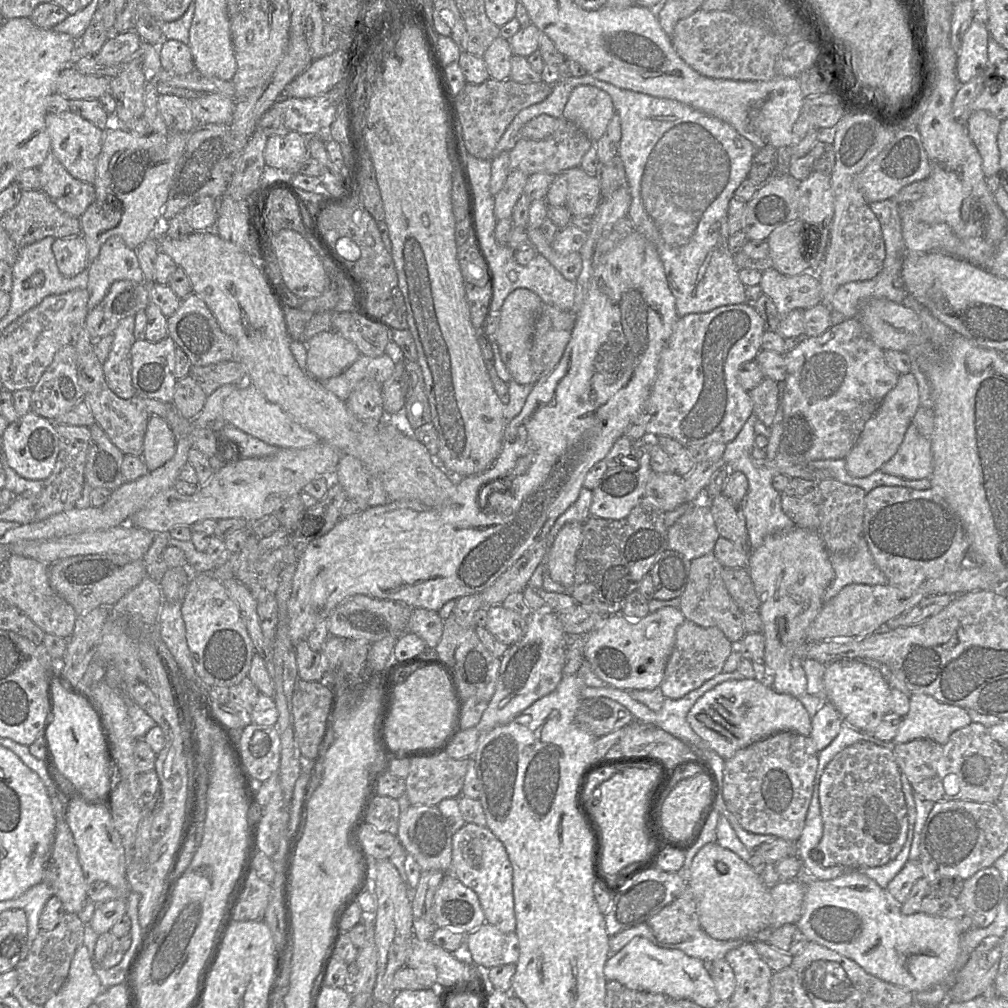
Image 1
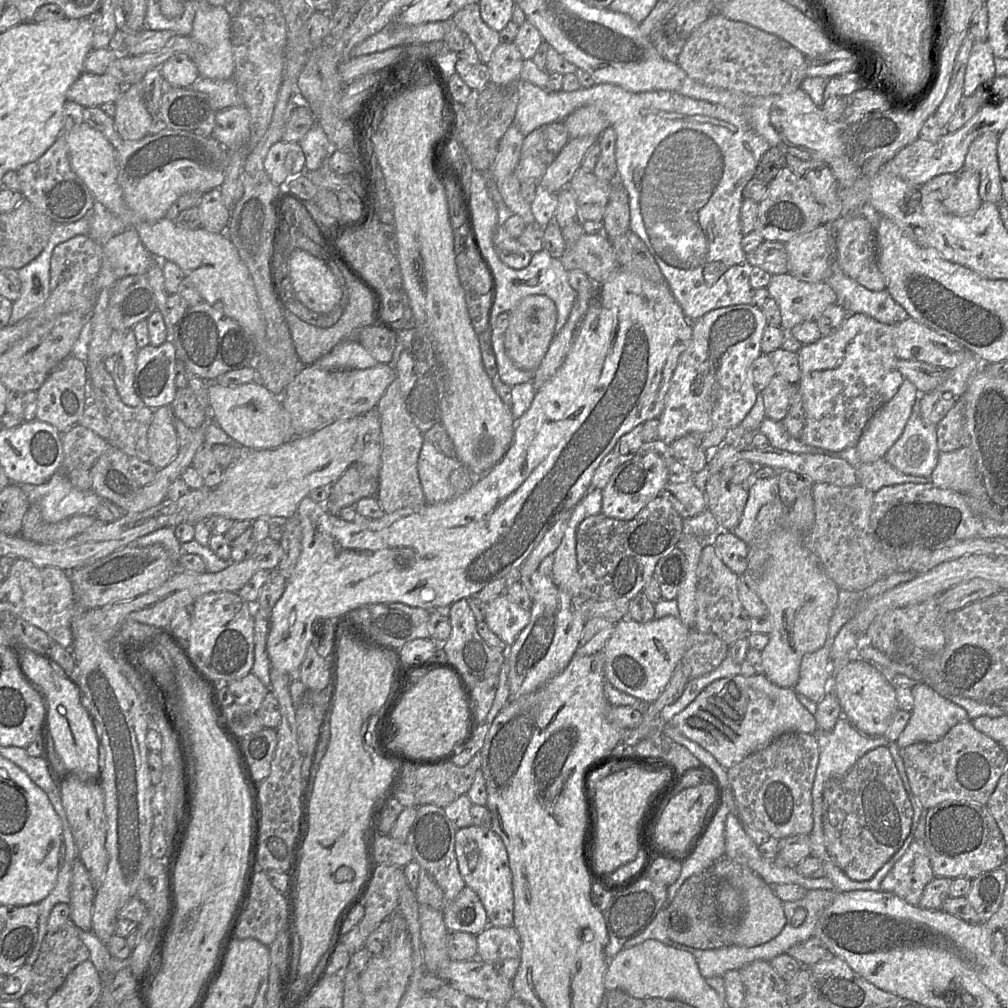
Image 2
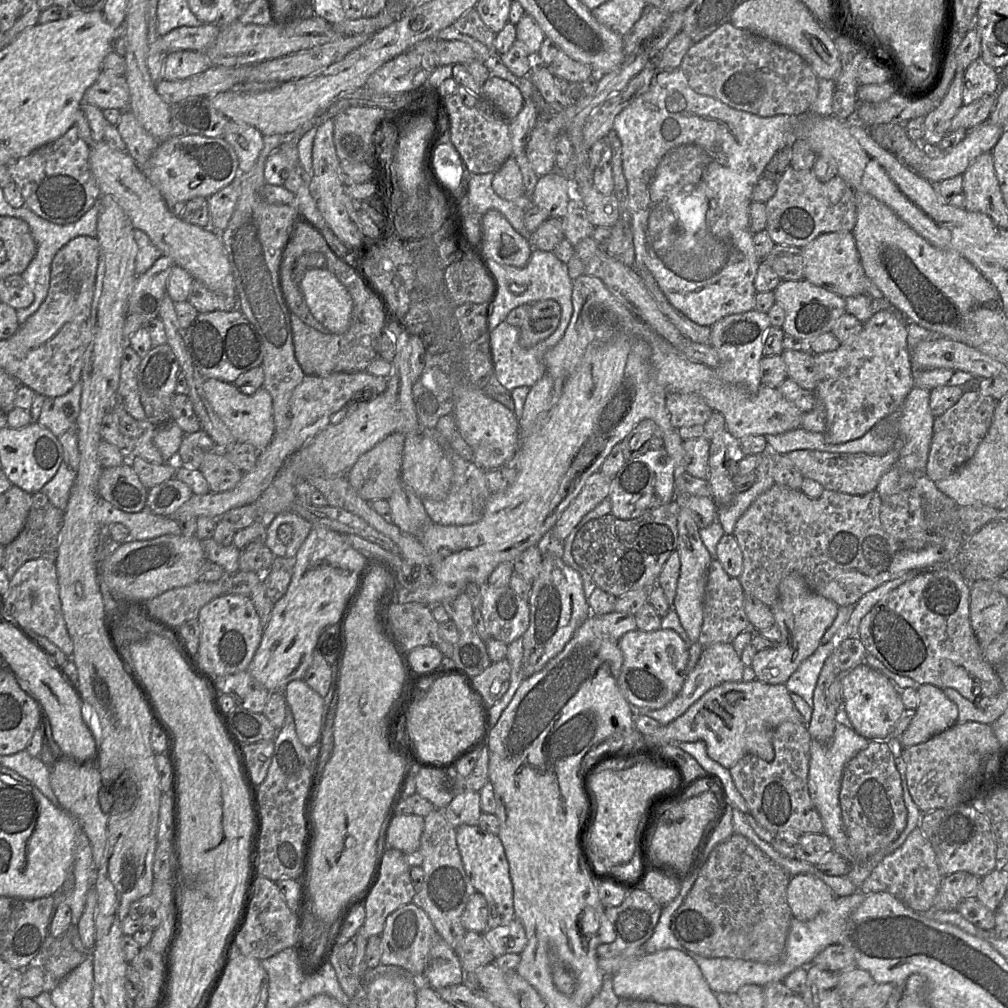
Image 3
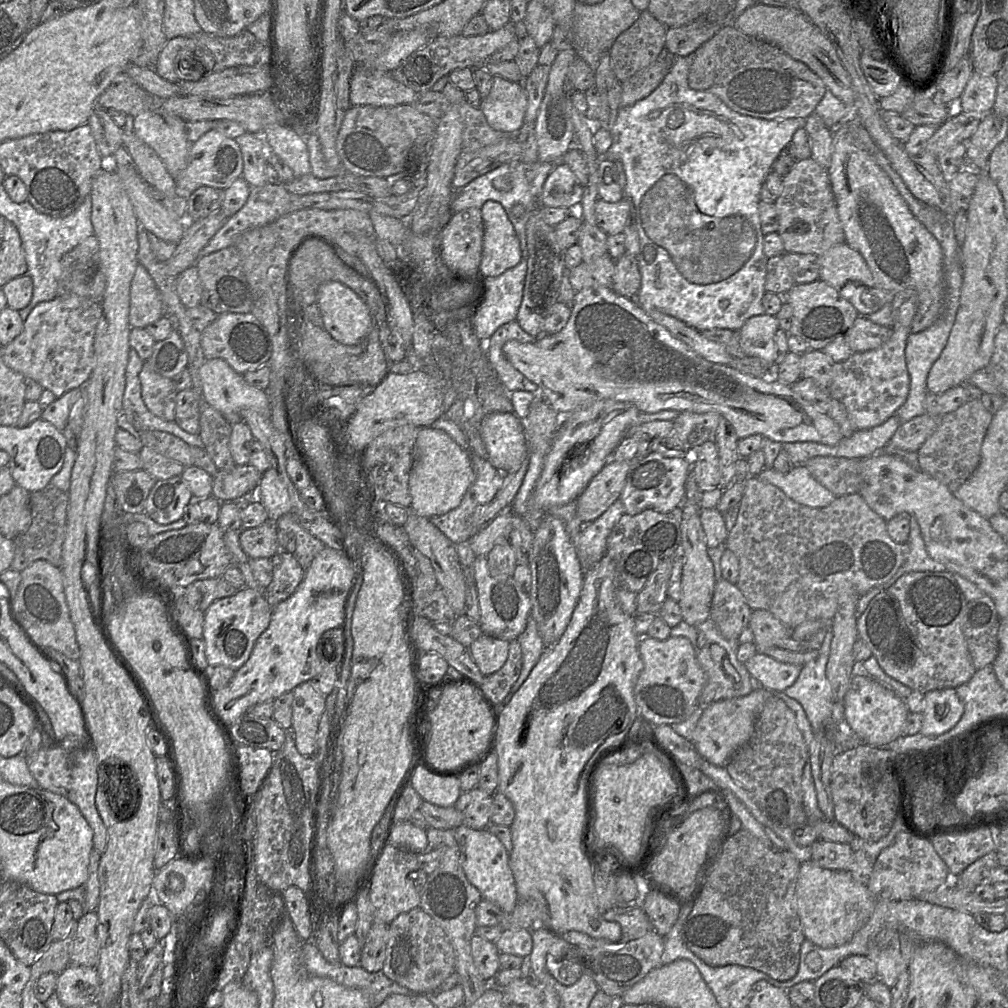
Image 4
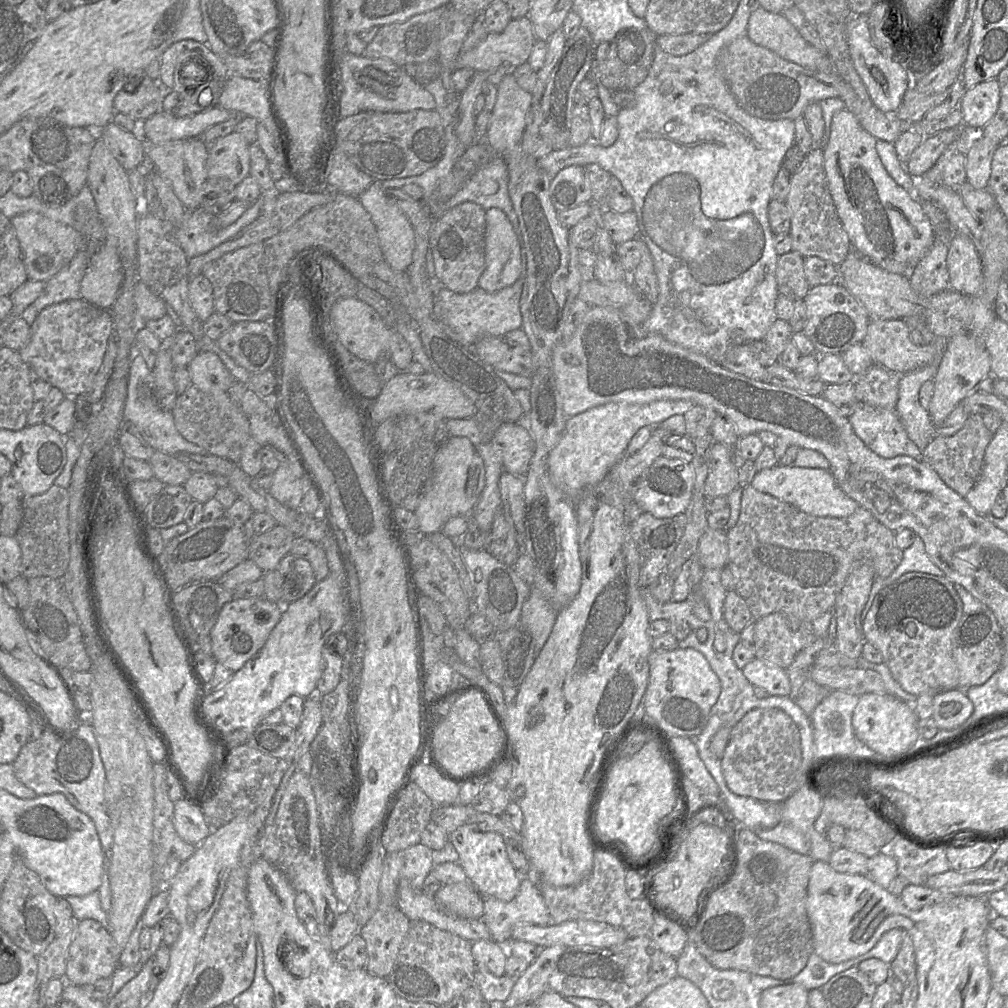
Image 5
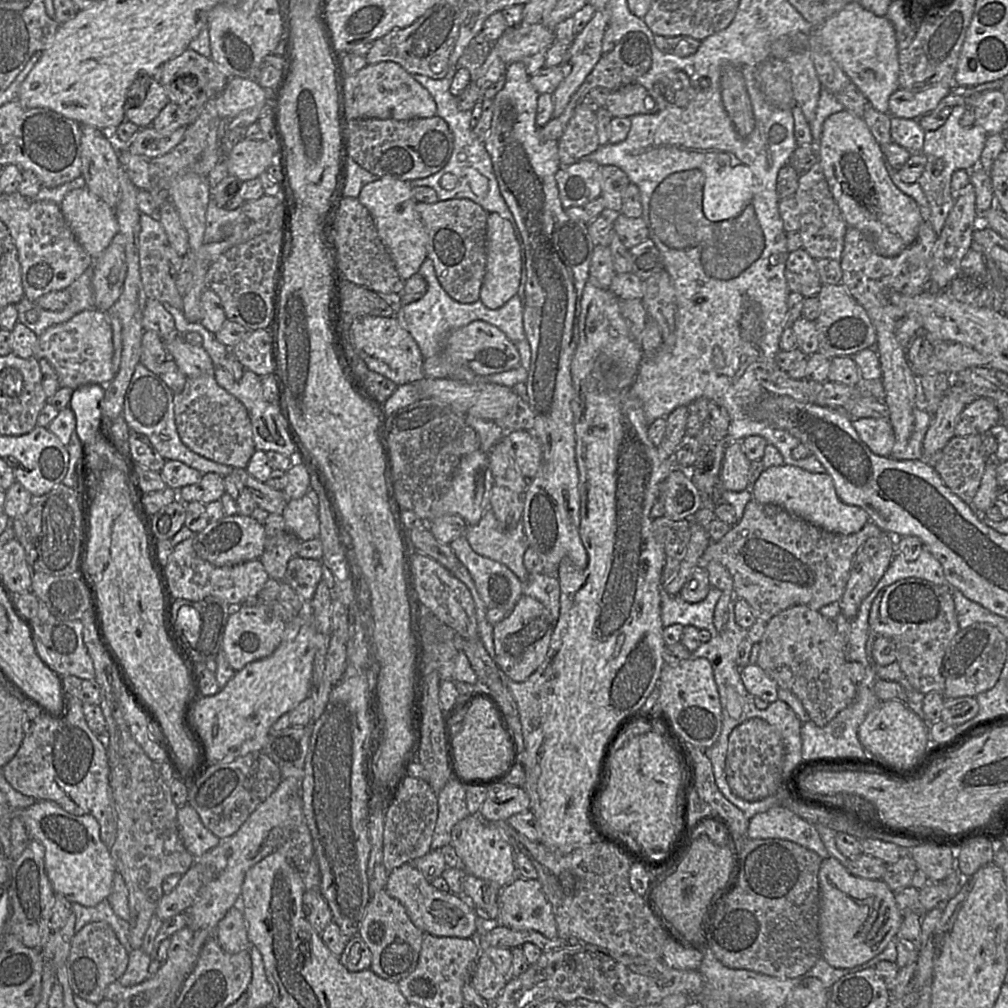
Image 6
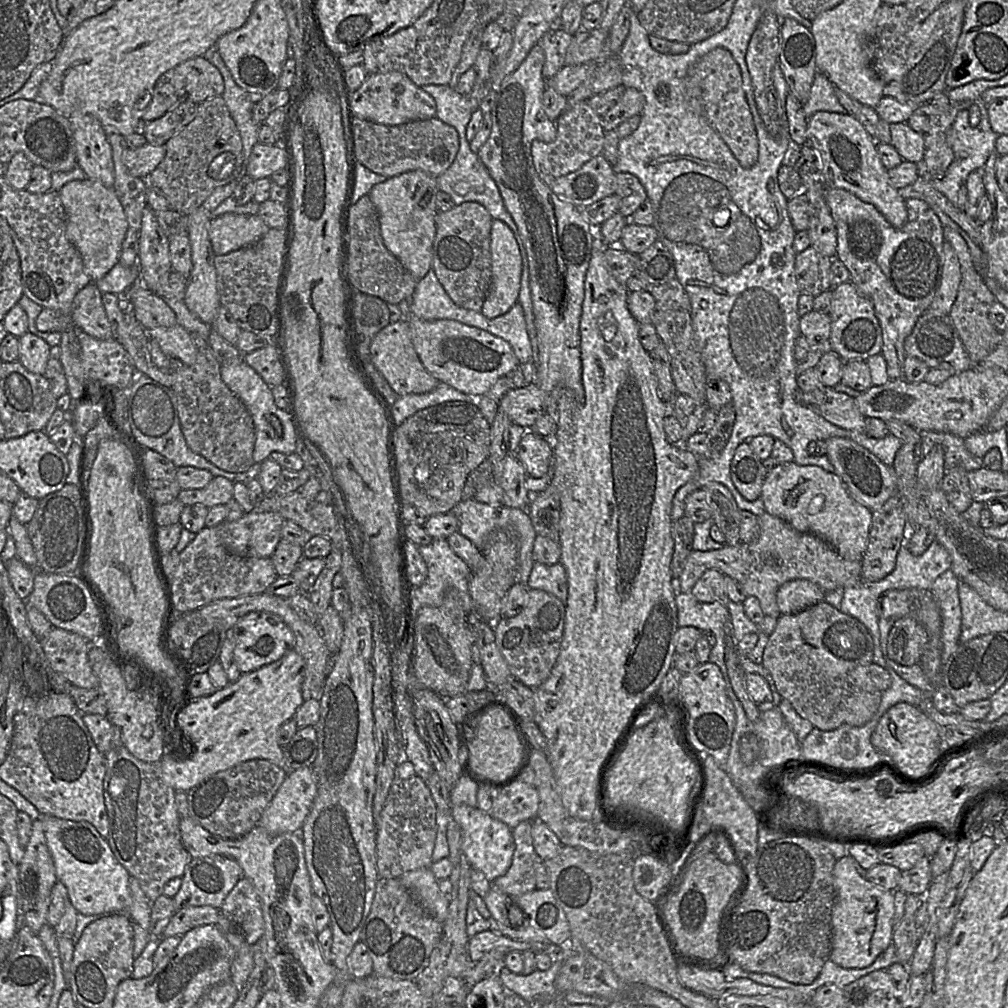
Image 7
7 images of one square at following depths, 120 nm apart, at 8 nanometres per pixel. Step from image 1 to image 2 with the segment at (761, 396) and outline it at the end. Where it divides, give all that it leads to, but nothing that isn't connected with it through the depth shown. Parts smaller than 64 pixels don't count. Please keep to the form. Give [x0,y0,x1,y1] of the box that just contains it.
[761,375,795,421]

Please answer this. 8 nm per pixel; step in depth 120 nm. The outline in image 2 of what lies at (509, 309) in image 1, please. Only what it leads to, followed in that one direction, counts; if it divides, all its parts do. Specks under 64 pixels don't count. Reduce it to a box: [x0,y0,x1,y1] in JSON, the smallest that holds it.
[504,294,556,372]

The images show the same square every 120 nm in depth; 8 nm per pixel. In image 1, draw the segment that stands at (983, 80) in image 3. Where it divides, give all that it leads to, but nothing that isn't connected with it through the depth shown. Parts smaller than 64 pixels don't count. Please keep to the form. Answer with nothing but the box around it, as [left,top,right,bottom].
[956,20,988,84]

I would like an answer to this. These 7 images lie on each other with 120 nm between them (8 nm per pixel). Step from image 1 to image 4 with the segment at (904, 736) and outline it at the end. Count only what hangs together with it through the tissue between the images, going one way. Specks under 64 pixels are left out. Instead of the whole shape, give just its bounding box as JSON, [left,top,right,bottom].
[920,688,964,736]

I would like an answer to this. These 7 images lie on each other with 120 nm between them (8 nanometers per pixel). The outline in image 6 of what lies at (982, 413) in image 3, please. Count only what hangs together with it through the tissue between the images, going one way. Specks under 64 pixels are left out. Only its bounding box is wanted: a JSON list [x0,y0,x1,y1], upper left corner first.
[932,434,987,505]

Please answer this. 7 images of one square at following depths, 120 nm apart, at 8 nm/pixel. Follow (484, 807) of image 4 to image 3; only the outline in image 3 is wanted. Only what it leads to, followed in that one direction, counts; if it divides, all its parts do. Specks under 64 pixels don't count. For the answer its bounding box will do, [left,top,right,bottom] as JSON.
[443,792,482,828]

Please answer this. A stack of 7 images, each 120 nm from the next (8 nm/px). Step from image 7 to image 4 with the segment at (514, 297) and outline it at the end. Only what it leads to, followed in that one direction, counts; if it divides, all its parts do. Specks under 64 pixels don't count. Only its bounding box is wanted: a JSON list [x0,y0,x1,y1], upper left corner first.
[479,201,521,277]

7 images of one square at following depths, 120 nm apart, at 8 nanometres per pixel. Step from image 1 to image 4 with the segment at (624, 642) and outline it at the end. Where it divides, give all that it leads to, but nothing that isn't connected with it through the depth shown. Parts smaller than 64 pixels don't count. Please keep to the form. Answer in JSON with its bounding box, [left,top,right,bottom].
[633,636,706,726]

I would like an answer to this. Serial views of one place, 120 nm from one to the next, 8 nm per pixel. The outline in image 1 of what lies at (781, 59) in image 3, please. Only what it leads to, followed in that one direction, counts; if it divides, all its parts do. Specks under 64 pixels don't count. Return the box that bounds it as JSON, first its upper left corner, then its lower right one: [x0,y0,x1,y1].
[670,9,788,80]

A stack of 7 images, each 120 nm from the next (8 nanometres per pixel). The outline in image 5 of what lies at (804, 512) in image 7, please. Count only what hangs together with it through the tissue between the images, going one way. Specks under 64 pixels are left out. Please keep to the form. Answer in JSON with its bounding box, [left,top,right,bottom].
[751,464,859,518]

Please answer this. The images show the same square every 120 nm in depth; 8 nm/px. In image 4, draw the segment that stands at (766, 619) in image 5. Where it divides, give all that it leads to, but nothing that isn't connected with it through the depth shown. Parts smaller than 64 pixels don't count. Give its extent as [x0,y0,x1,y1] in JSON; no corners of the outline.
[749,609,791,651]

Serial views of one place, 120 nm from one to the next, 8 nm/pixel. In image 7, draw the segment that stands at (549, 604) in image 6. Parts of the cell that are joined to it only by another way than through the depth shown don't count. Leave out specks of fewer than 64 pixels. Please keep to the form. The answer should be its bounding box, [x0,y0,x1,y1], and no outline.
[526,562,567,604]

